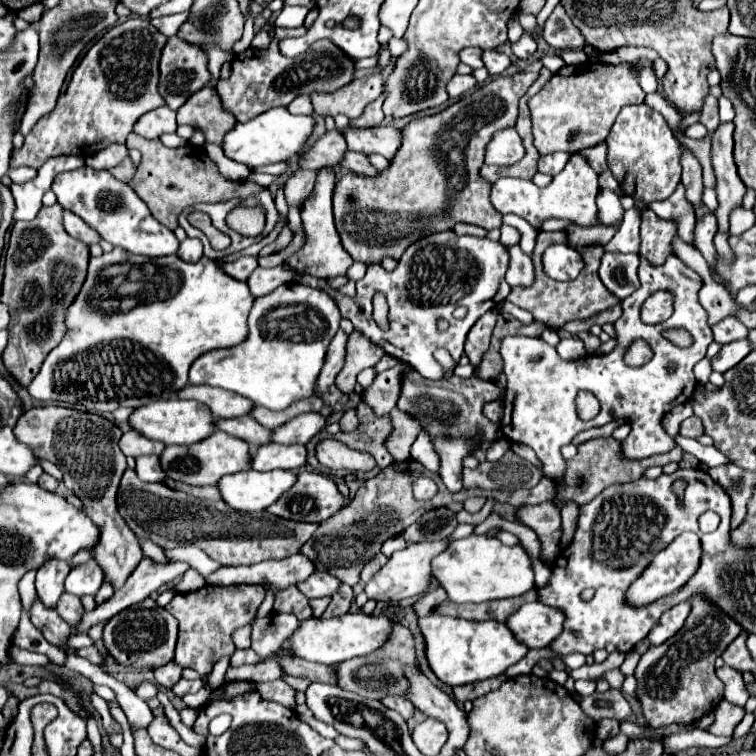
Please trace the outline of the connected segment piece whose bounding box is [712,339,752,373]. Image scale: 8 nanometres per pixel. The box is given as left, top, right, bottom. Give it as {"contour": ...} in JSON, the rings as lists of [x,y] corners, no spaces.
{"contour":[[[748,339],[726,343],[726,345],[722,345],[720,353],[716,357],[712,357],[712,369],[718,373],[726,373],[734,365],[738,365],[750,351],[752,351],[752,347],[748,345]]]}

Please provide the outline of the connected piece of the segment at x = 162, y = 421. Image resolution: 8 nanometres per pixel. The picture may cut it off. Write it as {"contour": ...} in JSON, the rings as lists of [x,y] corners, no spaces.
{"contour":[[[166,399],[166,401],[154,401],[144,407],[138,407],[130,415],[128,423],[132,429],[144,433],[154,441],[162,441],[166,445],[192,445],[214,433],[216,417],[212,415],[212,411],[208,411],[204,403],[184,401],[184,399]]]}

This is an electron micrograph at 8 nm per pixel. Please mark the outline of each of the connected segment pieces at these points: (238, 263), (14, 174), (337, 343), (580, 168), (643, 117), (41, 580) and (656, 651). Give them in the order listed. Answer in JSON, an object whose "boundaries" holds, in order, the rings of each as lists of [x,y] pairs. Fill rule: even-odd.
{"boundaries":[[[[246,255],[246,257],[236,259],[234,263],[224,263],[222,269],[224,269],[230,277],[234,277],[234,279],[238,279],[238,281],[246,281],[256,267],[258,267],[258,257]]],[[[18,167],[18,169],[10,169],[8,175],[10,175],[10,179],[14,183],[24,183],[24,181],[30,181],[30,179],[36,177],[36,169],[32,169],[32,167]]],[[[340,329],[340,331],[334,335],[334,339],[332,339],[332,343],[330,343],[330,347],[328,347],[326,363],[324,363],[322,373],[320,373],[320,377],[318,377],[318,391],[320,391],[318,397],[322,397],[322,395],[328,391],[328,387],[334,383],[336,375],[338,375],[340,369],[344,367],[346,339],[348,339],[348,335]]],[[[574,153],[566,167],[554,177],[554,181],[540,189],[532,181],[526,179],[510,179],[504,177],[492,185],[490,200],[492,205],[500,213],[516,213],[524,217],[534,229],[544,221],[544,219],[568,219],[580,227],[594,227],[600,225],[598,221],[598,207],[596,207],[596,195],[598,195],[598,173],[590,167],[586,157],[582,153]]],[[[646,103],[624,107],[612,125],[606,143],[608,167],[618,179],[620,189],[638,199],[638,209],[644,209],[646,203],[668,199],[674,185],[680,183],[680,143],[670,131],[666,119]]],[[[44,561],[36,575],[36,593],[48,609],[56,609],[56,601],[64,591],[64,579],[70,573],[66,561]]],[[[694,595],[690,605],[692,609],[684,627],[666,643],[650,647],[636,667],[638,701],[648,725],[654,729],[670,723],[694,723],[704,713],[710,713],[724,697],[724,683],[716,677],[714,661],[724,653],[732,639],[740,635],[742,627],[704,601],[702,595]]]]}

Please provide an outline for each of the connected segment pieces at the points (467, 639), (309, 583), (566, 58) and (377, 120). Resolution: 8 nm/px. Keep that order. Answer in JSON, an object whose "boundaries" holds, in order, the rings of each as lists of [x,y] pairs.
{"boundaries":[[[[428,615],[420,619],[420,629],[426,639],[426,655],[438,679],[450,687],[468,685],[502,675],[510,665],[526,657],[528,647],[520,643],[506,623],[500,621],[466,621],[444,615]]],[[[316,571],[312,573],[306,581],[302,581],[300,585],[296,585],[308,599],[312,597],[324,597],[324,595],[334,595],[340,589],[342,581],[338,577],[332,577],[330,573],[324,571]]],[[[581,49],[566,50],[561,55],[561,58],[566,65],[573,64],[574,66],[582,65],[588,61],[587,55]]],[[[380,95],[376,101],[372,101],[372,103],[364,109],[364,113],[362,113],[358,119],[352,119],[348,127],[358,127],[358,129],[362,129],[362,127],[376,127],[376,125],[380,125],[380,123],[382,123],[382,101],[384,101],[384,97]]]]}

